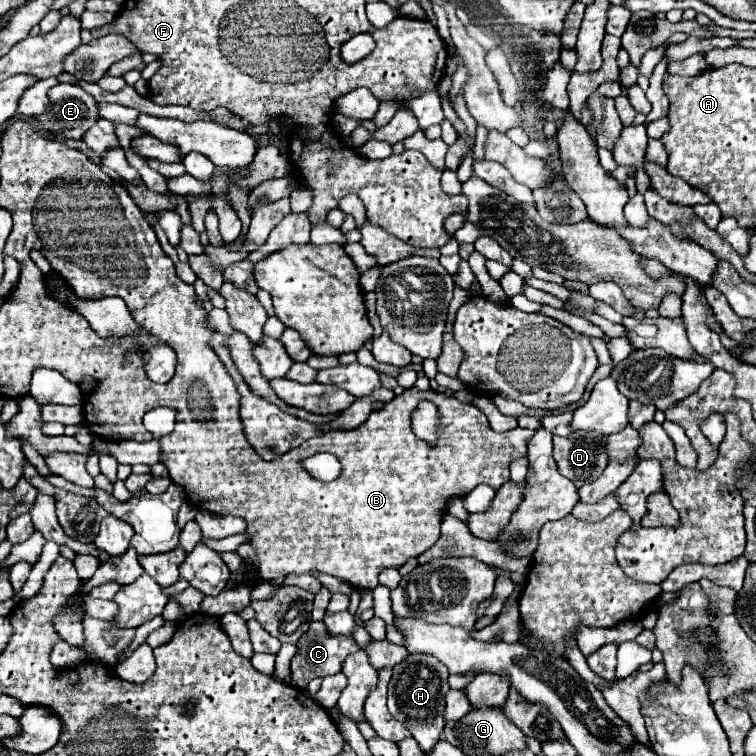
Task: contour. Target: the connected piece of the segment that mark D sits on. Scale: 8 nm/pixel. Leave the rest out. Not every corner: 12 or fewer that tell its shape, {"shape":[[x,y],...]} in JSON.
{"shape":[[554,437],[558,471],[576,487],[608,465],[606,437]]}

